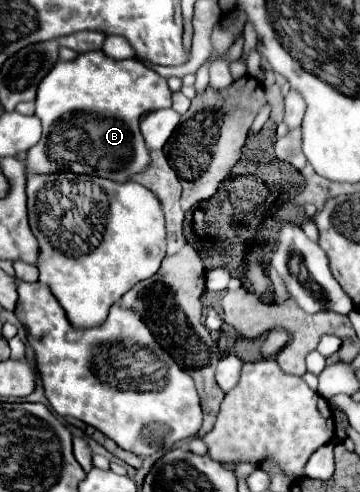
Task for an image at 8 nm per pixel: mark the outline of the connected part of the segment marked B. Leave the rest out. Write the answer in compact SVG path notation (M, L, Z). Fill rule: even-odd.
M87 52L87 54L79 54L75 60L59 60L51 72L39 82L37 86L37 110L35 116L39 116L39 120L43 122L43 136L41 140L27 152L27 160L25 160L25 168L27 174L57 174L57 172L73 172L73 174L93 174L93 176L101 176L113 182L127 182L133 174L143 172L149 164L151 164L151 154L149 148L145 146L143 134L139 132L139 118L141 114L149 112L149 110L159 110L159 108L169 108L171 106L171 90L167 88L167 80L163 76L159 76L157 72L153 72L151 68L147 68L145 64L141 64L139 60L131 58L131 60L113 60L107 58L103 52Z

